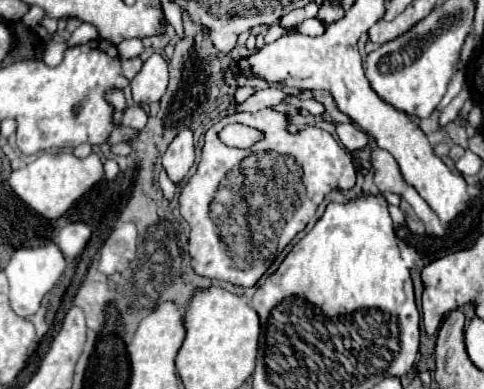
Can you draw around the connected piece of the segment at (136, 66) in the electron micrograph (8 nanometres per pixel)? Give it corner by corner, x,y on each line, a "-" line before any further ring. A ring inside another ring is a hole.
130,58
130,60
124,60
122,62
122,74
132,80
138,72
140,72
140,66
142,66
142,60
140,58

